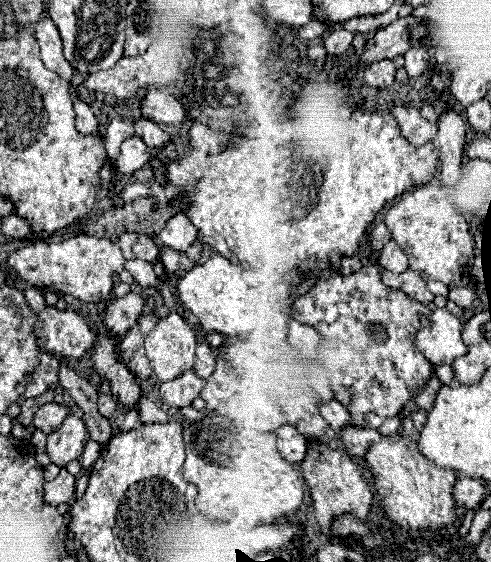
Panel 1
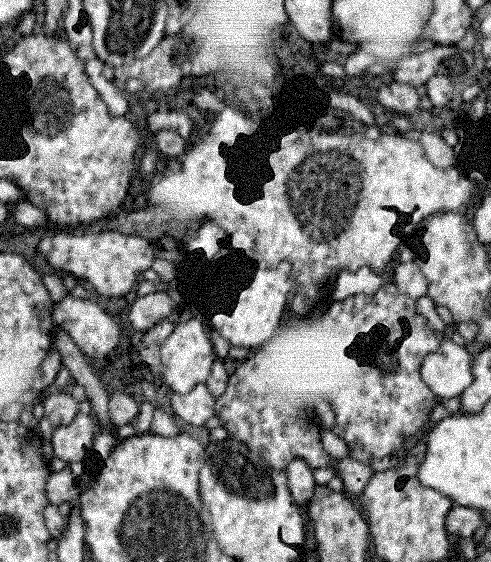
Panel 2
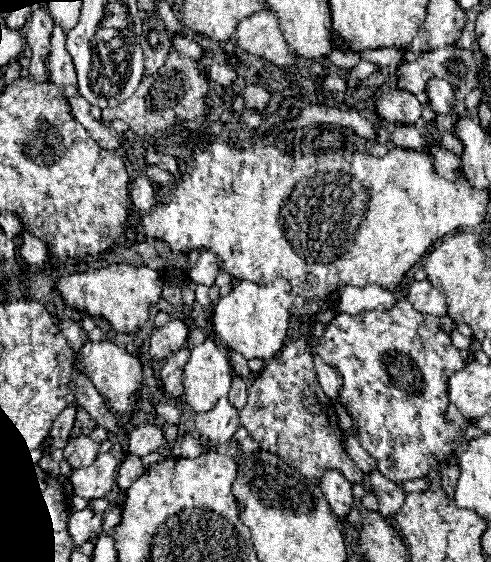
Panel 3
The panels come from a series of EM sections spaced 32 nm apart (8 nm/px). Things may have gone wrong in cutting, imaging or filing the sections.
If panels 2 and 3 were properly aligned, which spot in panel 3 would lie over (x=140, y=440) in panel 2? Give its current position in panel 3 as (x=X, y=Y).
(x=164, y=466)

